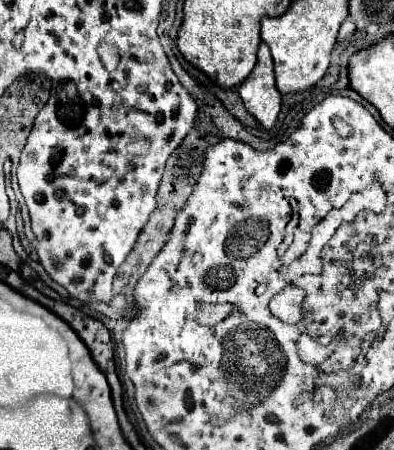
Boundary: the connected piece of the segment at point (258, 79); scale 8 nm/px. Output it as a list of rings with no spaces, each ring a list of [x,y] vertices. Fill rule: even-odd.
[[[262,43],[258,49],[258,63],[248,79],[238,87],[246,111],[264,127],[272,129],[280,111],[280,93],[274,83],[274,65],[268,47]]]

